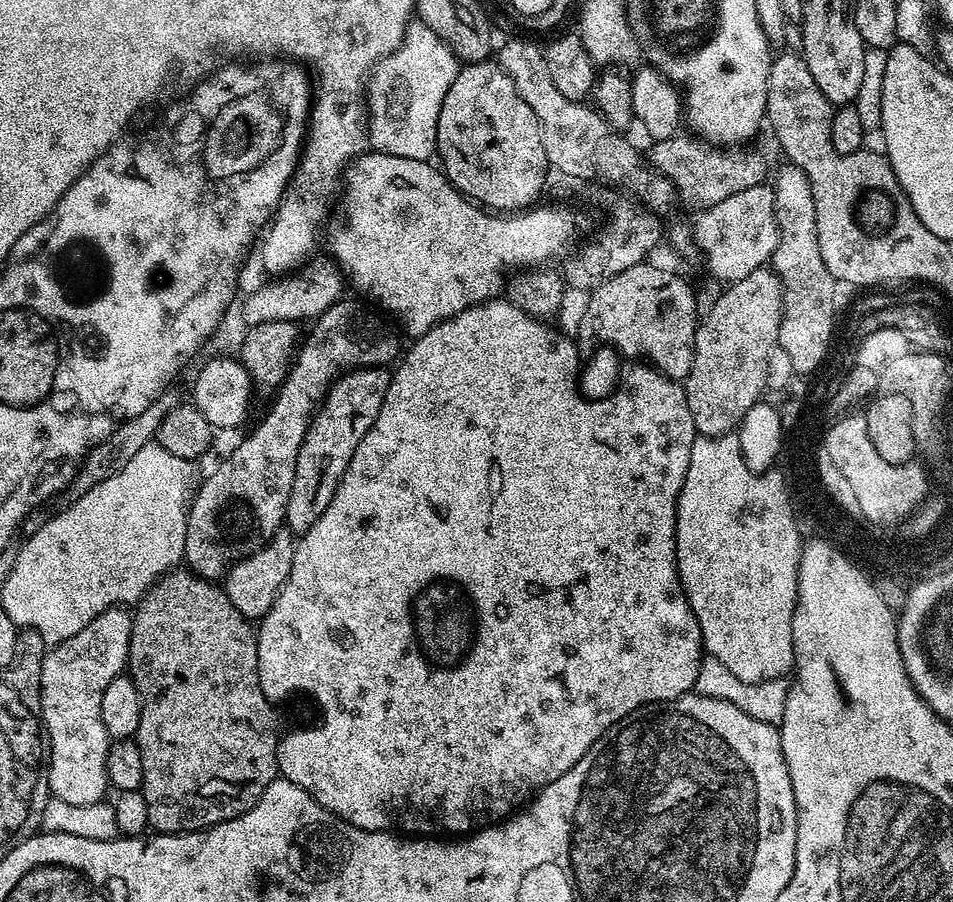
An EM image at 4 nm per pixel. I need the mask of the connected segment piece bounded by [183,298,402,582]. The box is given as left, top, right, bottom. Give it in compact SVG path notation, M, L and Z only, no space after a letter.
M341 298L332 304L316 317L311 326L313 328L309 332L307 329L299 345L291 370L274 393L276 401L269 406L260 425L205 478L204 485L195 489L189 503L183 563L203 580L223 581L235 561L253 556L268 543L271 536L281 531L284 515L288 513L290 486L294 486L294 466L298 466L298 450L302 446L302 438L306 438L306 430L317 407L323 404L332 381L354 368L391 365L402 352L399 338L374 313L367 312L362 305L355 304L348 298Z

